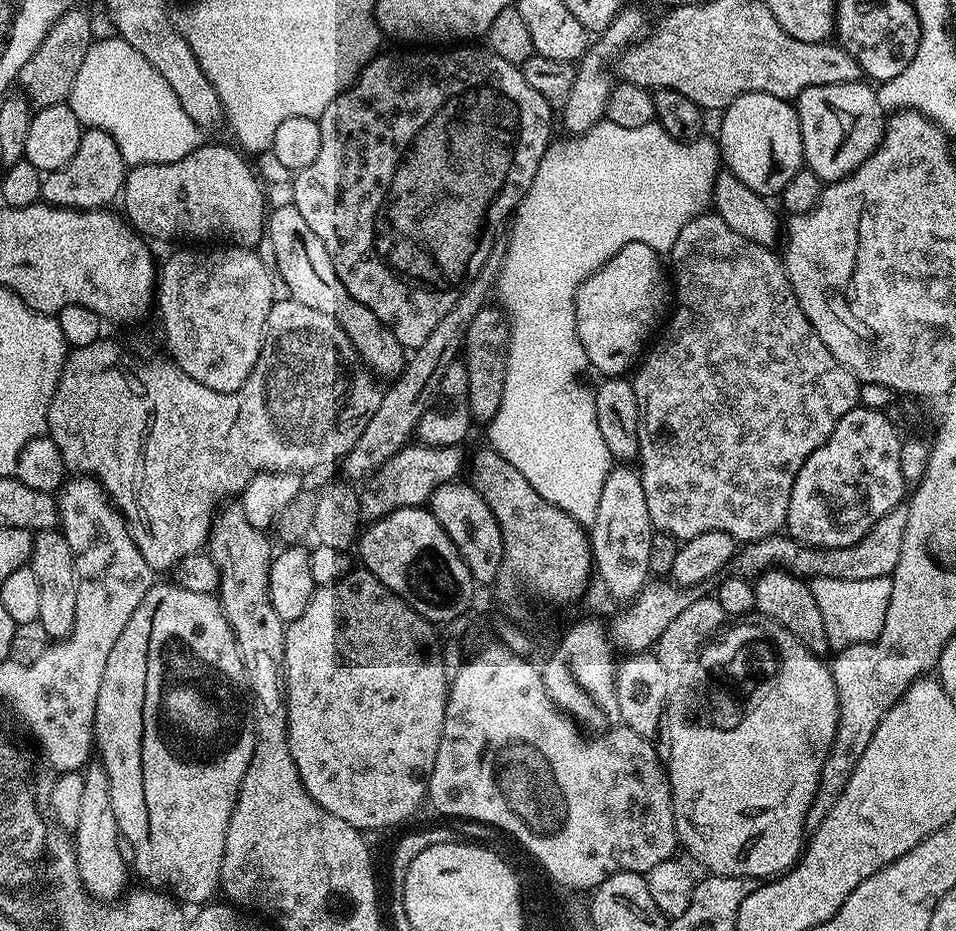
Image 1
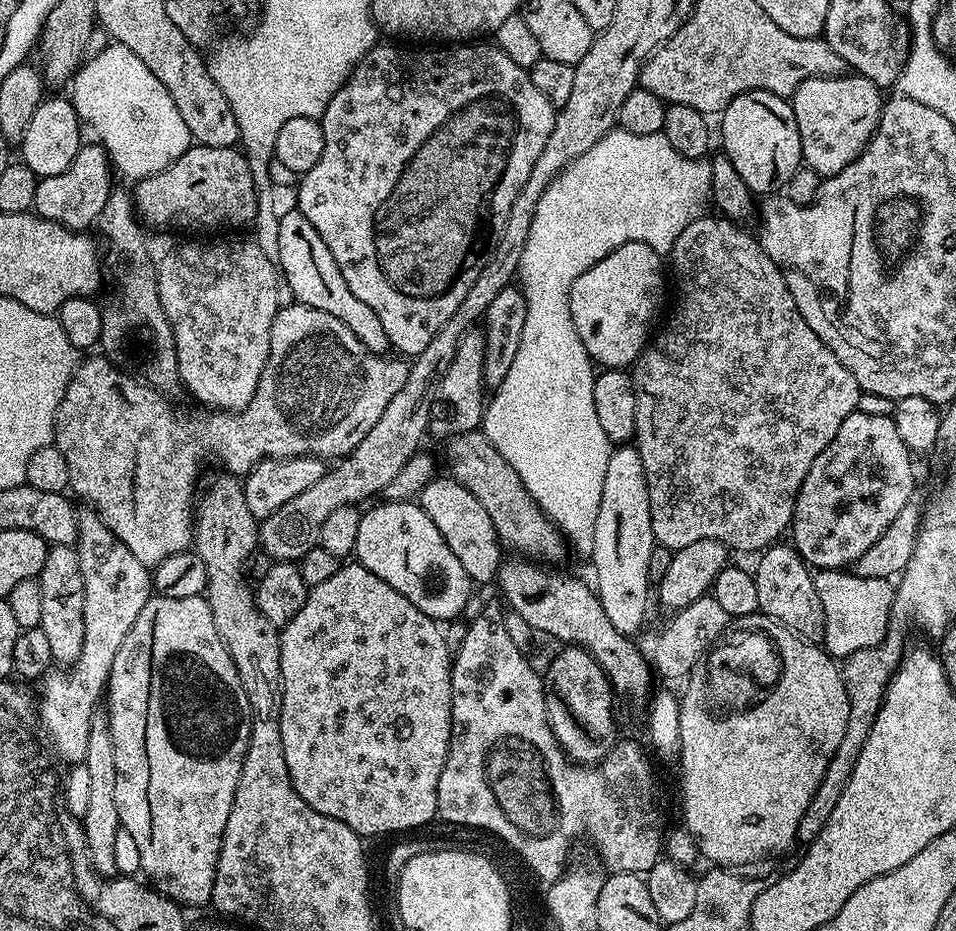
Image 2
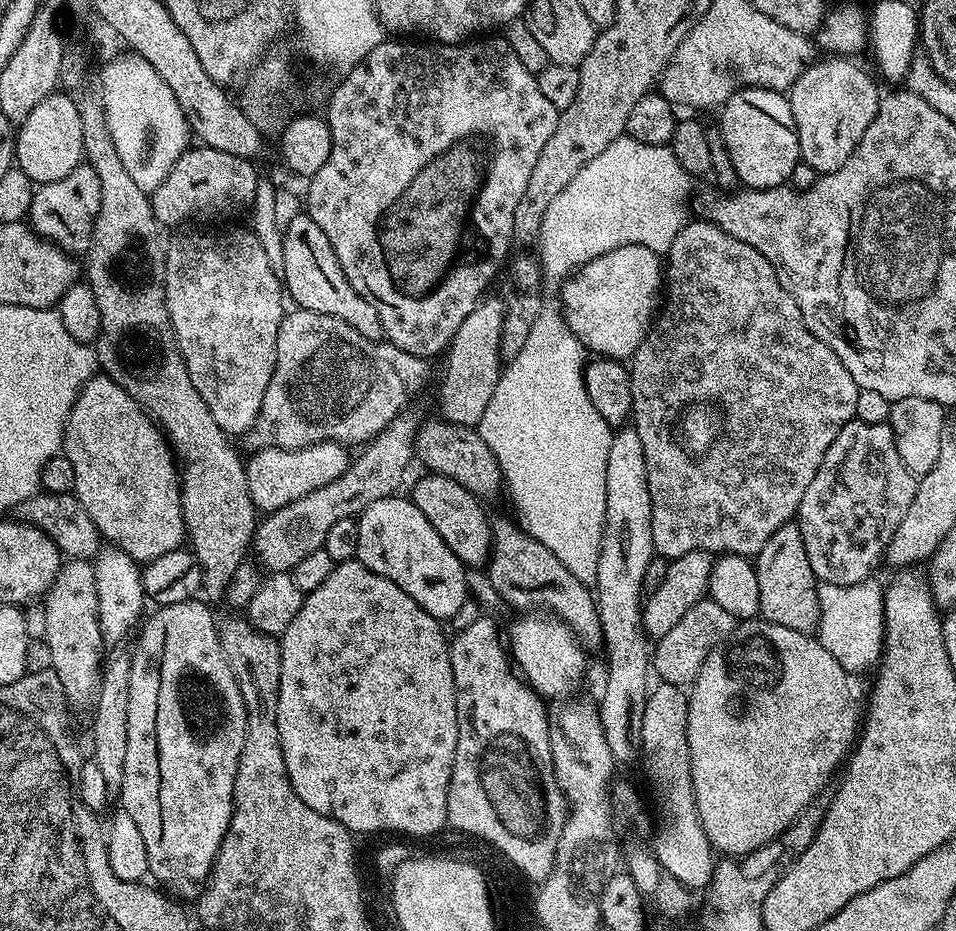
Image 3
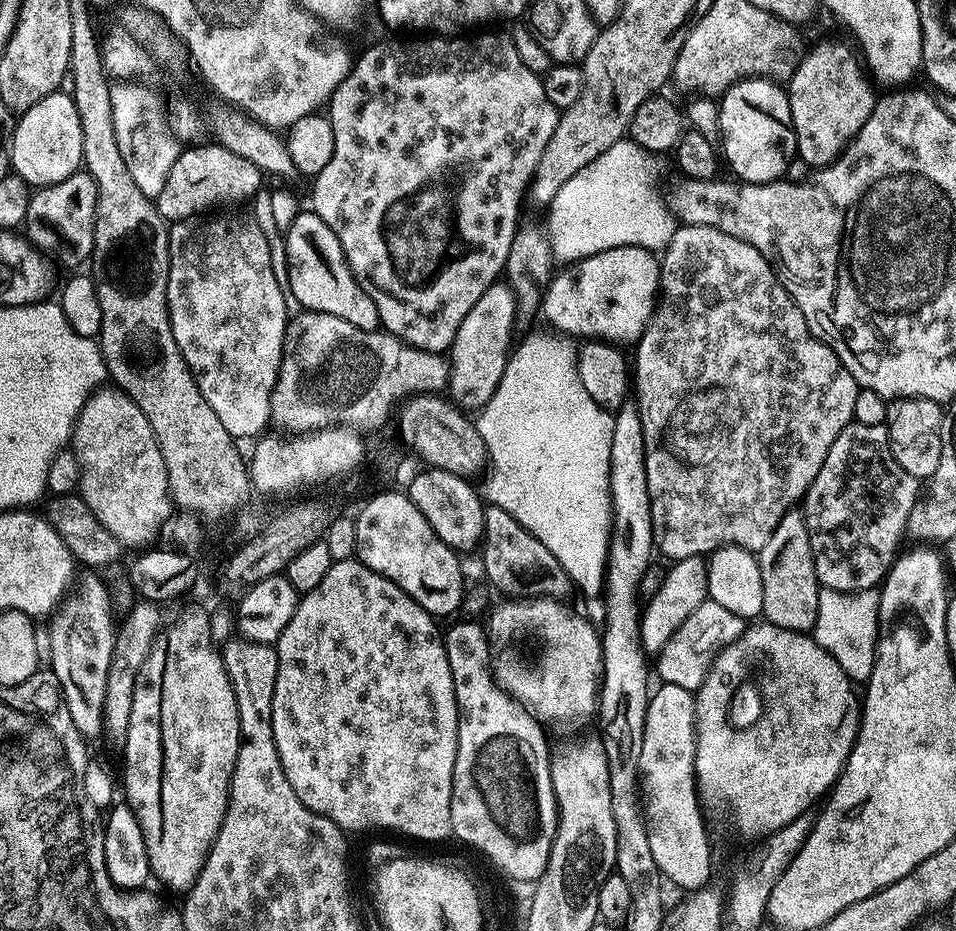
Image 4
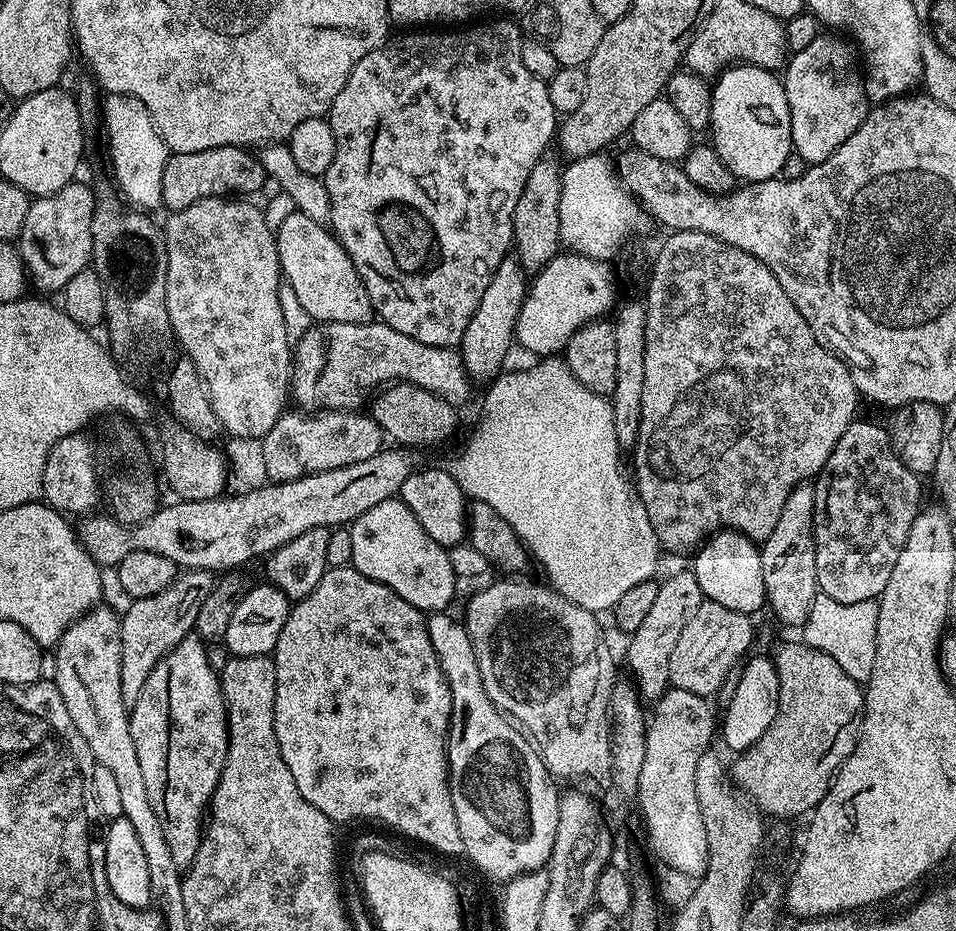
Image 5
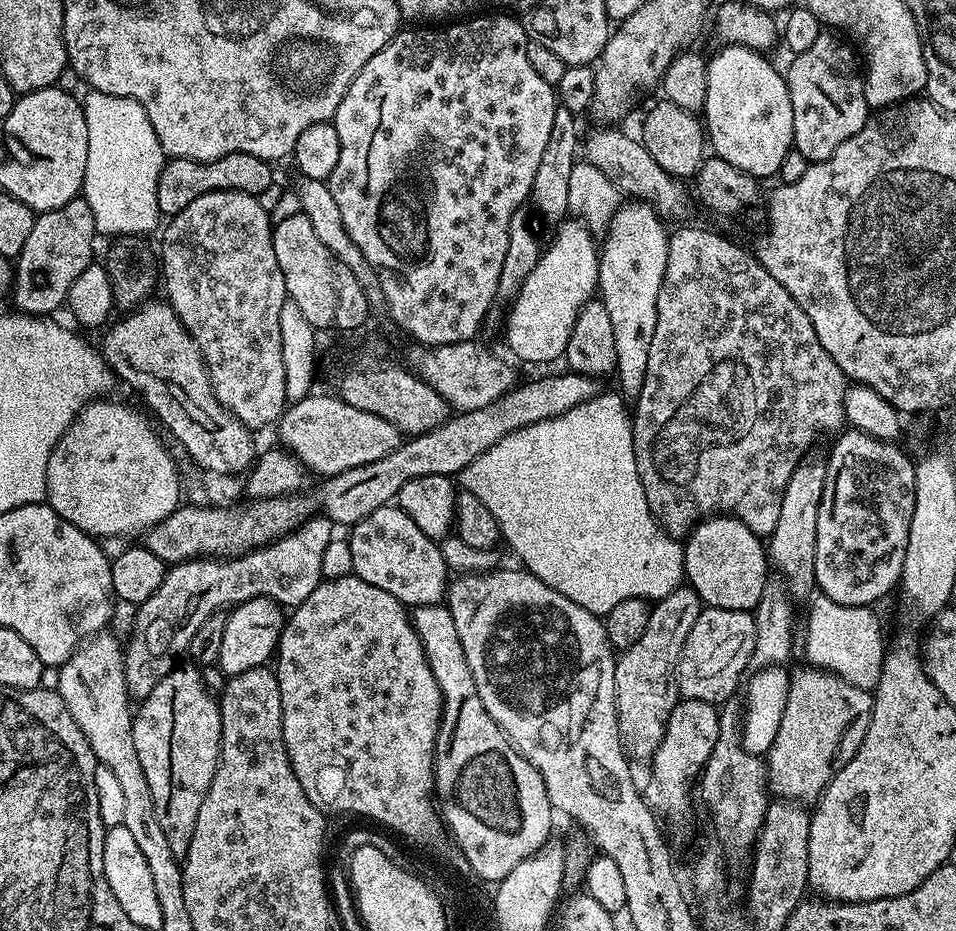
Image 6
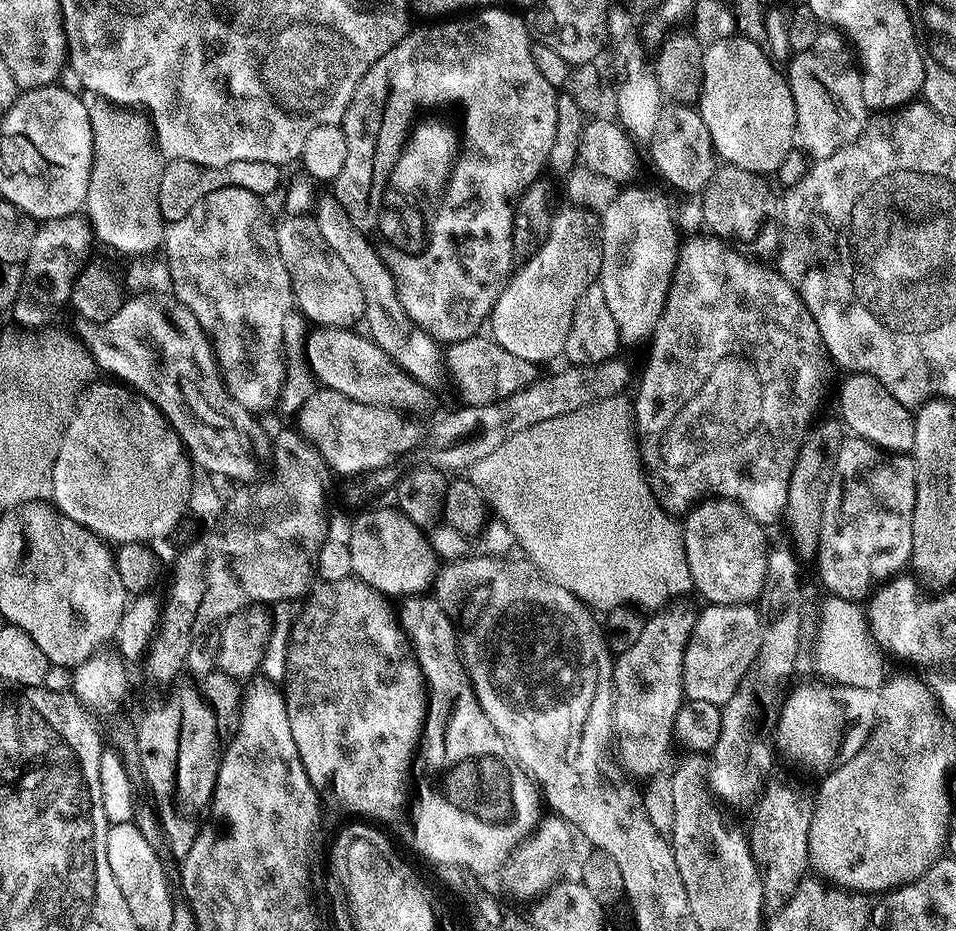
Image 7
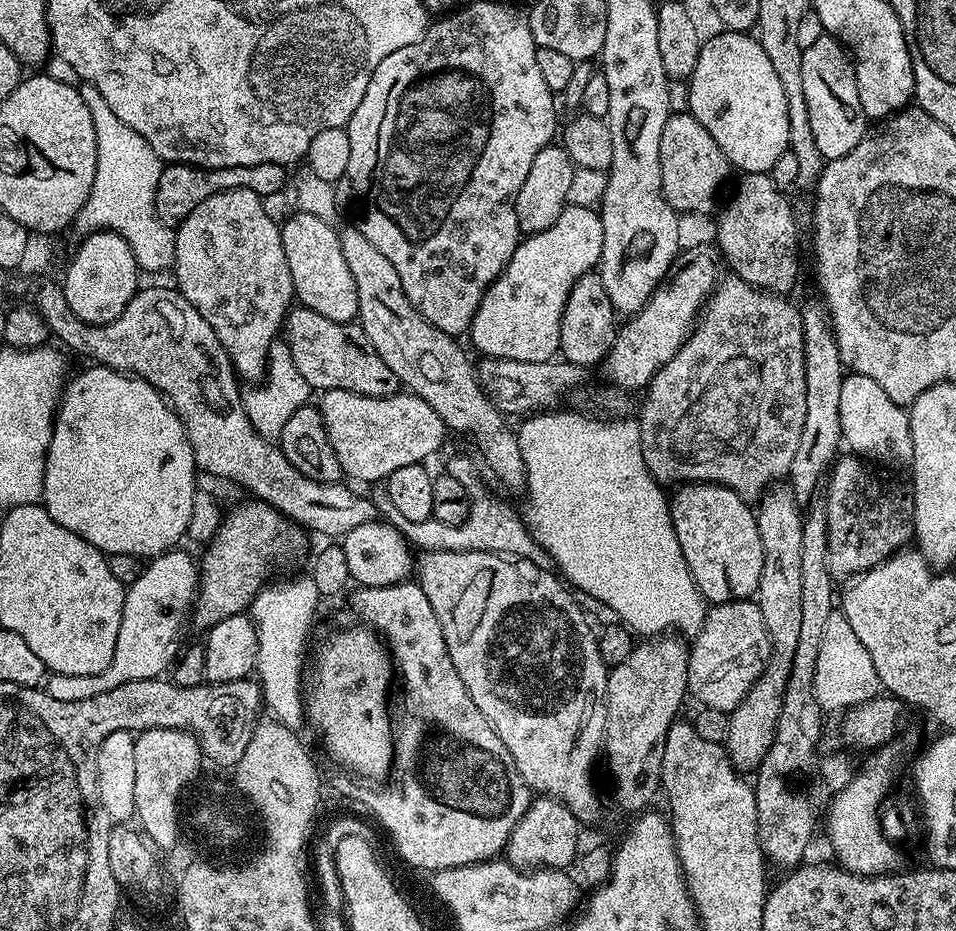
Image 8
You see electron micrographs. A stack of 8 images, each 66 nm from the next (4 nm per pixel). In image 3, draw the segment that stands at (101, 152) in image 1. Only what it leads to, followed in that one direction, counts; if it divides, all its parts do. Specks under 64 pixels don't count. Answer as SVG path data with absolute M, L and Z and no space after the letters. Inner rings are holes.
M82 162L66 178L58 178L49 184L41 184L32 193L30 210L26 220L33 232L45 240L63 248L69 254L87 253L92 243L92 227L102 202L102 186L91 164Z

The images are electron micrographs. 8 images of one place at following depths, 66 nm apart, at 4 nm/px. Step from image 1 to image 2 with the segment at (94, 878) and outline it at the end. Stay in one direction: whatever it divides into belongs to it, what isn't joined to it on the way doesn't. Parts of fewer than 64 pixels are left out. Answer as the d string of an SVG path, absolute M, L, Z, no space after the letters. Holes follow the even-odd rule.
M97 710L92 715L90 739L82 763L86 766L86 770L90 770L90 799L82 817L88 857L94 872L99 872L105 878L112 878L117 875L114 862L114 838L121 827L118 802L114 802L114 782L116 781L114 738L110 734L107 711Z

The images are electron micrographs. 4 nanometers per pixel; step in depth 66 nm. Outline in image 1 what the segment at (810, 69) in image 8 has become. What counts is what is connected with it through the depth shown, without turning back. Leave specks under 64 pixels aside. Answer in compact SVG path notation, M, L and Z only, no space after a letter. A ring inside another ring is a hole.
M842 82L834 86L810 86L794 101L796 117L802 134L804 164L822 182L845 180L884 140L886 113L876 97L876 88L868 82Z

